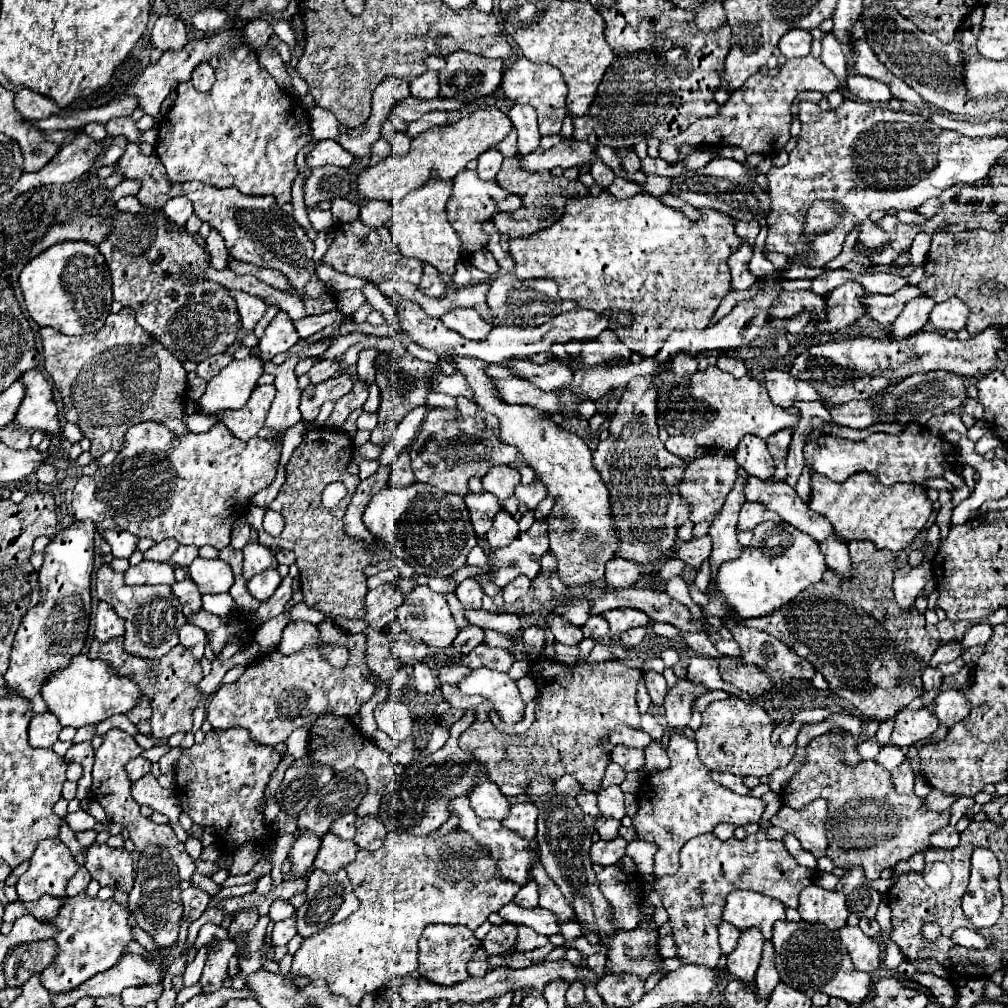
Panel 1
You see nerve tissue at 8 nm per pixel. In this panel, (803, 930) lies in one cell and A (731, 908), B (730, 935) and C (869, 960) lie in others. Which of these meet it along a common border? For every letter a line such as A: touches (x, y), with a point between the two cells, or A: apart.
A: touches (773, 926)
B: apart
C: touches (849, 955)

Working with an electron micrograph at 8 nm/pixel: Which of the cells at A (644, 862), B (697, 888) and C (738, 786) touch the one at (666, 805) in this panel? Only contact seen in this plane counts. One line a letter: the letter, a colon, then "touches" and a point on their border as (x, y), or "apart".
A: touches (654, 853)
B: touches (679, 852)
C: touches (726, 787)

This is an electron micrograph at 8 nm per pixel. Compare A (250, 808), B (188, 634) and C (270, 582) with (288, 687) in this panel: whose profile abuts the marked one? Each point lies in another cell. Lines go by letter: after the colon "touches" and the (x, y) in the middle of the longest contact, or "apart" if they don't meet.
A: touches (247, 731)
B: apart
C: apart

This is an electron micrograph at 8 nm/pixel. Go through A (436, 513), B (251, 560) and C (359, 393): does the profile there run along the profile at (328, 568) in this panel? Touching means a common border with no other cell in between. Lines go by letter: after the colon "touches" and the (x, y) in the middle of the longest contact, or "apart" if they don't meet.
A: touches (386, 544)
B: touches (263, 545)
C: touches (332, 427)

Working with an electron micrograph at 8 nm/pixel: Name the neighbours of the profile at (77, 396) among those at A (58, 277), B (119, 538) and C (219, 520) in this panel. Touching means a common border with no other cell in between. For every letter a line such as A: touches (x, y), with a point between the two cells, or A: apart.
A: touches (75, 334)
B: apart
C: touches (155, 421)

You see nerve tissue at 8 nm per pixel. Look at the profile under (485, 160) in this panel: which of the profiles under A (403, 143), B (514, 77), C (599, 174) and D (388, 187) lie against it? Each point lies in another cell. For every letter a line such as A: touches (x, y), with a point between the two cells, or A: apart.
A: apart
B: apart
C: apart
D: touches (485, 151)

